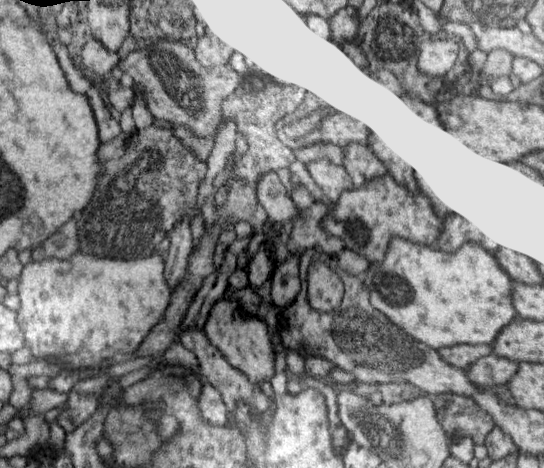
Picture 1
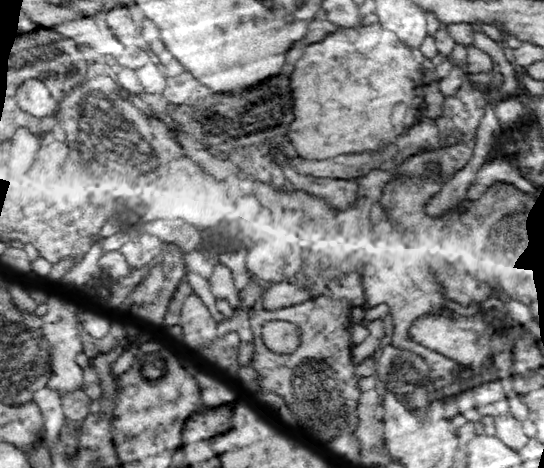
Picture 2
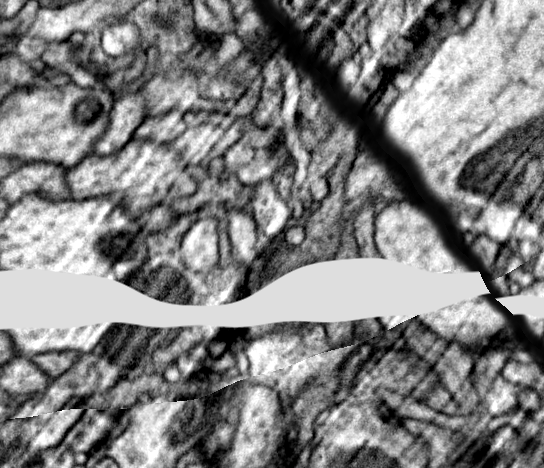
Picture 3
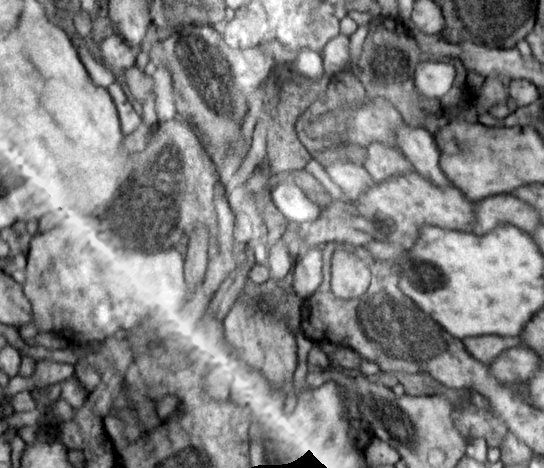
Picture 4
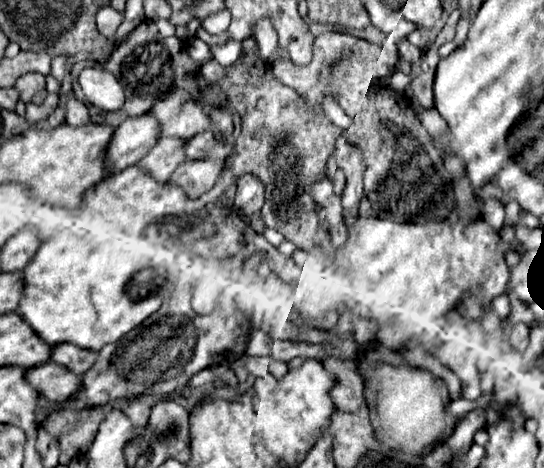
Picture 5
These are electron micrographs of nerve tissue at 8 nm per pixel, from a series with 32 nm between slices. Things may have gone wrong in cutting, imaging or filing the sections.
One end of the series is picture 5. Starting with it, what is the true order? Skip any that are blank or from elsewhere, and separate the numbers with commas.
5, 1, 4, 3, 2

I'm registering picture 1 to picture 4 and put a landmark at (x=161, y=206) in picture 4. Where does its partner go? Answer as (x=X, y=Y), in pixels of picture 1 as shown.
(x=143, y=209)

